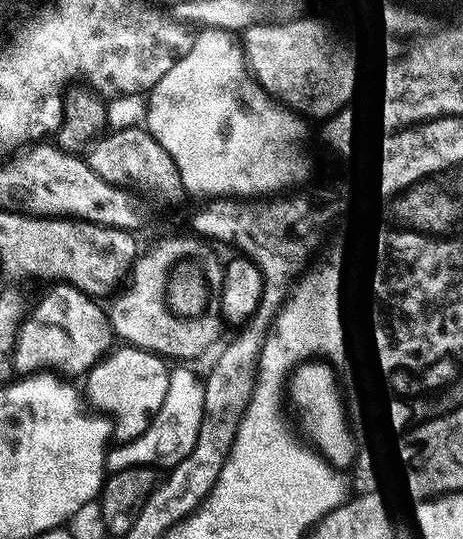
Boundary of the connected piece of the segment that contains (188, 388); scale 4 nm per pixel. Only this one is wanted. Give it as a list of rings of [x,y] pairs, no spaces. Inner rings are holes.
[[[176,367],[170,372],[170,387],[166,387],[166,399],[162,407],[151,414],[146,431],[132,441],[116,443],[106,454],[106,465],[109,470],[129,469],[135,465],[153,467],[171,467],[190,455],[198,439],[198,427],[204,414],[204,381],[192,370],[192,367]]]

